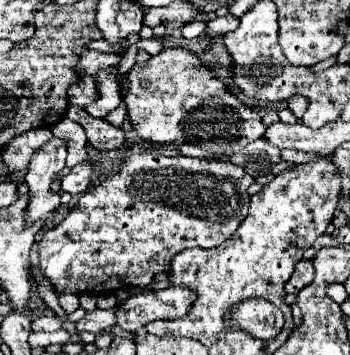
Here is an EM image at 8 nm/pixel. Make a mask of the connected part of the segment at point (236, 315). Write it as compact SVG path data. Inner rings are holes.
M254 297L250 301L240 301L240 305L232 305L228 317L224 317L224 323L230 327L248 329L252 337L272 339L280 333L284 315L270 301Z

